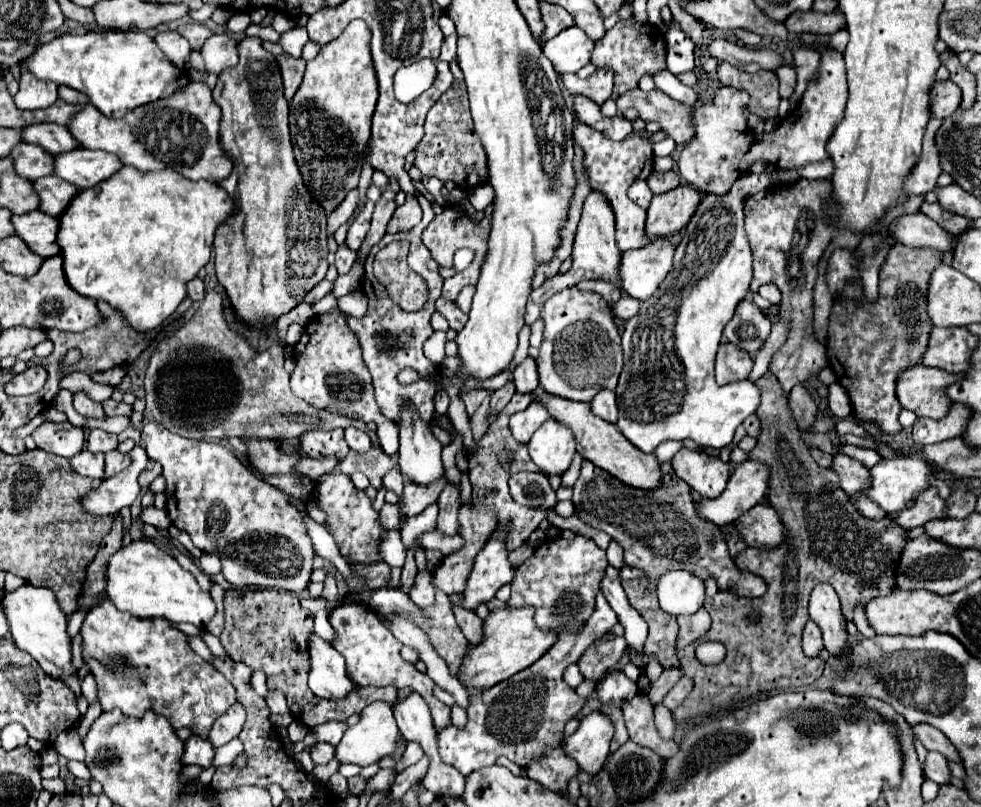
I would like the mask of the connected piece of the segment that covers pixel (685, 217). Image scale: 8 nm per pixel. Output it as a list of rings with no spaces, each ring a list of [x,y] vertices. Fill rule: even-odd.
[[[690,186],[656,194],[648,206],[646,236],[670,236],[682,230],[694,214],[702,194]]]

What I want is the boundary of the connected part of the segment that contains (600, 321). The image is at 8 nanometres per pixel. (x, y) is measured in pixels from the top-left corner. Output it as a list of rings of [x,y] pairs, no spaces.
[[[568,288],[552,296],[542,310],[546,322],[544,342],[536,358],[540,386],[556,396],[590,402],[600,390],[616,390],[622,372],[620,334],[608,310],[608,304],[594,292]]]

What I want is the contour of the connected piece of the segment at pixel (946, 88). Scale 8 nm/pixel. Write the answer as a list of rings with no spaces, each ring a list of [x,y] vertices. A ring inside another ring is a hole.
[[[952,80],[934,82],[930,88],[930,114],[932,118],[946,118],[950,116],[958,104],[962,102],[962,92]]]

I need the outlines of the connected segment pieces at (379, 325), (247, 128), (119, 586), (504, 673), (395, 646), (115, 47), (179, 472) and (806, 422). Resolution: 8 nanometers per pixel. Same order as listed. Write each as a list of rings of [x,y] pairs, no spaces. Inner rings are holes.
[[[376,244],[372,250],[370,250],[370,256],[366,260],[366,272],[364,272],[364,278],[362,278],[362,292],[366,294],[368,298],[368,310],[362,318],[346,318],[348,320],[348,328],[358,336],[358,342],[362,346],[362,354],[364,354],[364,362],[372,374],[372,386],[374,386],[374,398],[378,402],[378,408],[382,410],[382,414],[392,420],[392,422],[398,422],[400,420],[400,412],[404,408],[404,404],[414,404],[420,418],[430,422],[432,420],[432,414],[434,414],[434,396],[438,392],[436,388],[436,376],[440,374],[440,366],[436,366],[434,362],[426,360],[424,356],[424,342],[432,336],[432,326],[430,326],[430,316],[434,312],[434,302],[440,298],[440,290],[442,290],[442,276],[440,276],[440,264],[432,258],[430,250],[426,248],[426,260],[422,262],[422,256],[420,256],[420,266],[414,266],[414,270],[418,274],[422,274],[428,282],[428,288],[430,288],[430,296],[428,296],[428,302],[426,302],[426,308],[418,310],[418,312],[404,312],[400,306],[396,306],[384,292],[382,286],[378,286],[376,278],[372,276],[372,270],[370,270],[370,264],[372,264],[372,258],[374,254],[384,248],[386,244]],[[402,368],[414,368],[418,370],[420,374],[420,380],[412,386],[400,386],[396,382],[396,374],[402,370]]]
[[[242,38],[238,42],[240,62],[218,74],[212,90],[216,104],[222,108],[220,146],[232,160],[232,172],[220,180],[218,186],[234,200],[234,212],[218,226],[214,238],[216,276],[226,288],[230,302],[240,320],[248,324],[274,324],[280,314],[290,312],[308,290],[312,290],[328,270],[326,248],[326,214],[320,204],[312,202],[302,176],[298,172],[290,130],[288,130],[288,102],[284,98],[282,74],[276,58],[262,48],[260,38]]]
[[[146,538],[132,540],[128,546],[122,546],[110,556],[106,564],[106,594],[118,610],[130,612],[132,616],[162,616],[170,622],[190,622],[202,630],[216,612],[216,604],[210,594],[198,586],[194,576],[186,572],[174,556]]]
[[[532,606],[492,610],[490,616],[484,620],[482,642],[470,644],[466,654],[462,656],[462,662],[458,668],[458,680],[468,690],[484,692],[496,686],[498,682],[508,680],[516,672],[528,668],[530,664],[534,664],[556,642],[556,634],[536,628],[532,616],[534,616]]]
[[[344,604],[332,612],[330,624],[334,626],[334,630],[338,634],[334,648],[346,658],[348,676],[358,686],[396,686],[396,688],[408,686],[408,688],[416,690],[426,700],[426,704],[432,712],[432,722],[434,722],[436,732],[440,732],[442,728],[448,728],[452,724],[450,722],[450,708],[434,696],[434,682],[430,680],[430,676],[418,672],[410,662],[402,660],[402,656],[400,656],[402,644],[398,640],[394,640],[392,632],[376,618],[376,614],[370,606]]]
[[[90,30],[84,36],[62,34],[24,58],[20,70],[34,74],[38,80],[66,84],[84,92],[90,102],[108,118],[122,118],[128,110],[166,98],[188,84],[188,74],[176,68],[146,32]]]
[[[148,422],[142,428],[144,450],[150,460],[162,464],[162,476],[166,478],[166,512],[172,524],[180,530],[186,530],[192,542],[208,554],[216,554],[222,562],[222,574],[234,588],[244,586],[262,586],[276,588],[294,594],[302,594],[310,586],[312,576],[312,540],[308,536],[302,514],[288,498],[274,486],[266,484],[252,474],[226,446],[182,438],[172,434],[162,424]]]
[[[796,384],[790,392],[790,410],[794,416],[794,422],[800,430],[808,430],[810,424],[816,420],[816,404],[804,384]]]

